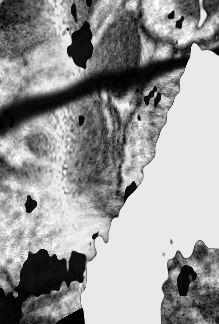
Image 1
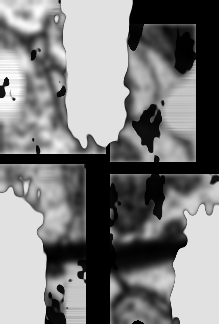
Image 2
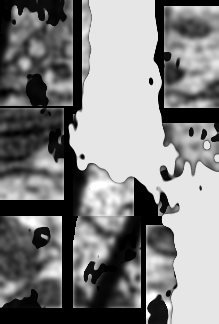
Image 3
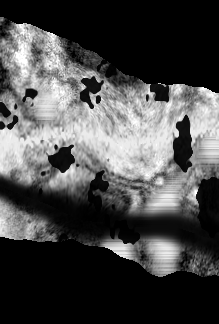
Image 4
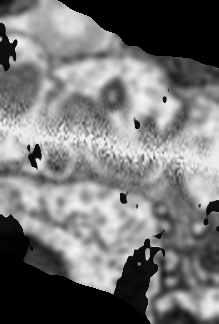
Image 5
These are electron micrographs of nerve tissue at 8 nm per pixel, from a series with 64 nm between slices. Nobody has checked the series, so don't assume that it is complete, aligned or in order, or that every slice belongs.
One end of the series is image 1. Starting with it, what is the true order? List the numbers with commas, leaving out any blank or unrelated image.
1, 3, 2, 5, 4

